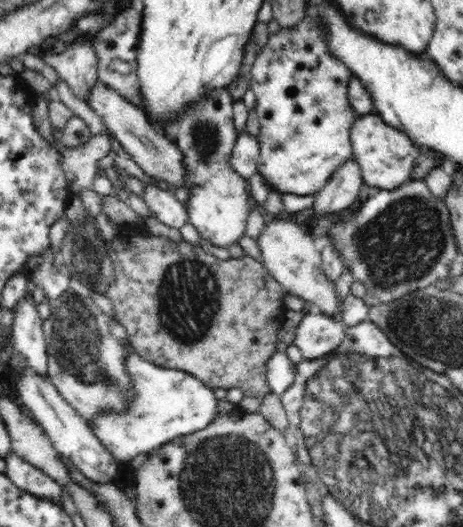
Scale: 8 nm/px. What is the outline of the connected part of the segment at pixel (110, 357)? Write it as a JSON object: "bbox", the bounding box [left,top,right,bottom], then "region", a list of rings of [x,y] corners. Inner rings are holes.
{"bbox":[42,283,135,422],"region":[[[72,283],[67,292],[50,302],[50,316],[44,319],[42,330],[47,340],[48,377],[59,394],[85,418],[93,422],[101,411],[125,411],[135,398],[132,378],[126,369],[125,347],[110,333],[109,317],[92,300],[92,290],[85,284]]]}

